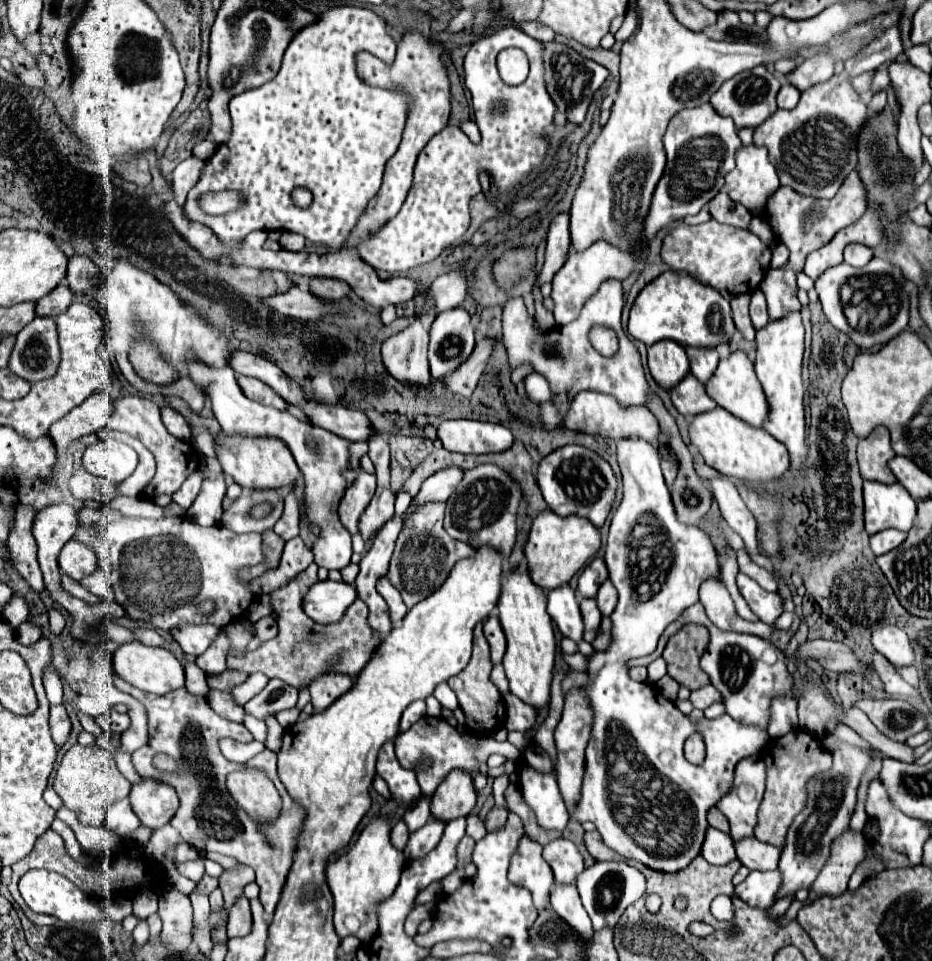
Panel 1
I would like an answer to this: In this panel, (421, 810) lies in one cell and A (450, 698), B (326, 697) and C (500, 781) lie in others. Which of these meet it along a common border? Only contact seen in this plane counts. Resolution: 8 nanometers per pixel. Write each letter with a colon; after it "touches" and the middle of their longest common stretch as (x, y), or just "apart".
A: apart
B: apart
C: apart

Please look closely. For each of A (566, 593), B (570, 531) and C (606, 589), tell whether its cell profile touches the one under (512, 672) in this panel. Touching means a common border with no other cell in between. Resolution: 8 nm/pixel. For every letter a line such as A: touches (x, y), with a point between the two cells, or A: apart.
A: touches (546, 608)
B: touches (533, 581)
C: apart

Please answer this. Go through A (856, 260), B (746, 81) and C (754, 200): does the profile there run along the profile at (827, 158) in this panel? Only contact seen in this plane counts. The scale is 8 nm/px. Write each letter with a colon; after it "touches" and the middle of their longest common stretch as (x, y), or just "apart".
A: apart
B: touches (767, 118)
C: touches (769, 160)

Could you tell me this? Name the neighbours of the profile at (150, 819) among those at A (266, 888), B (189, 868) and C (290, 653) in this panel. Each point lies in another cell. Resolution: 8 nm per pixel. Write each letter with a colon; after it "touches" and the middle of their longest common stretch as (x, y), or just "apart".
A: touches (171, 787)
B: apart
C: apart

